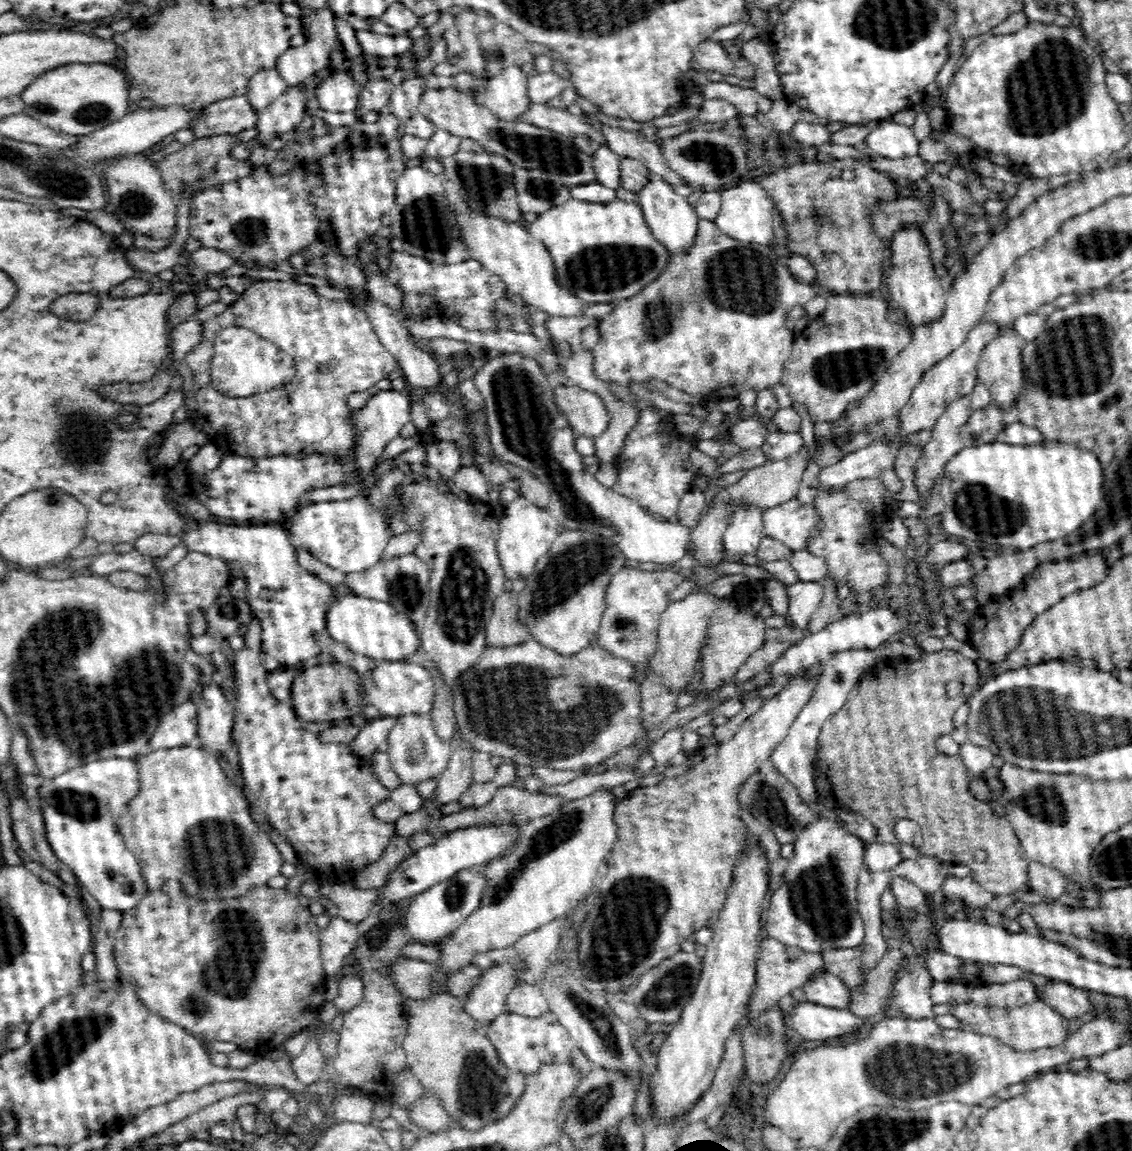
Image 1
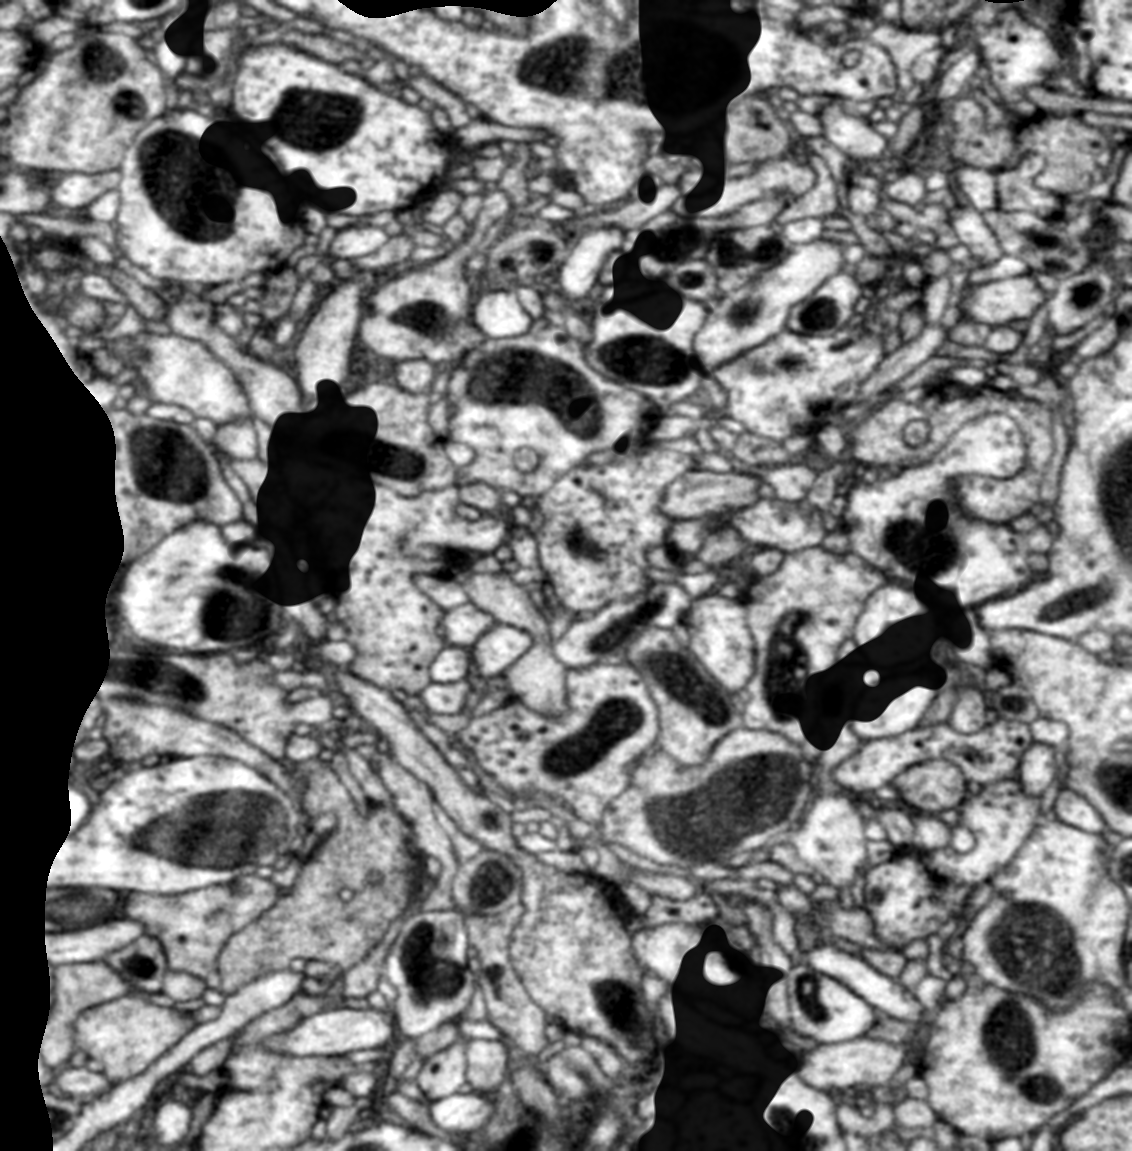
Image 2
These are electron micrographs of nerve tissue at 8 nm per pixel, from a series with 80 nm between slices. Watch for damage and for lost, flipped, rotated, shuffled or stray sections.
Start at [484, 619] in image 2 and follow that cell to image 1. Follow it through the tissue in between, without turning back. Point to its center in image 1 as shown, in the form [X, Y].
[789, 522]

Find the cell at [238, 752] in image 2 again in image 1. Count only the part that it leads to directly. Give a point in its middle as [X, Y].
[1105, 623]

